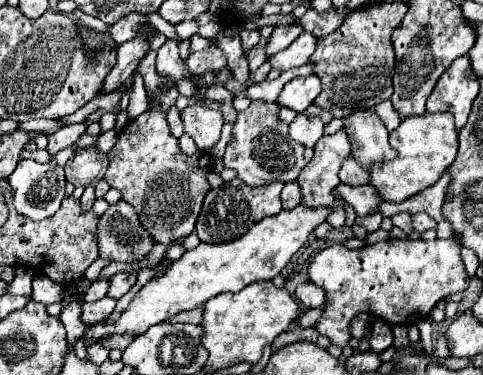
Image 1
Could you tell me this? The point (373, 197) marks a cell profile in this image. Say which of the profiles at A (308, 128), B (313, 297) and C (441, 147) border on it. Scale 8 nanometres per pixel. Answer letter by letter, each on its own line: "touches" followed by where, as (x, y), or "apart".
A: apart
B: apart
C: touches (377, 191)

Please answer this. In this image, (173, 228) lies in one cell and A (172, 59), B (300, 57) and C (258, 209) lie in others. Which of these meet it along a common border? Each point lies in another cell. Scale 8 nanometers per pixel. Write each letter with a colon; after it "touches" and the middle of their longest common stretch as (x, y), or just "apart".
A: touches (159, 72)
B: apart
C: touches (200, 209)

